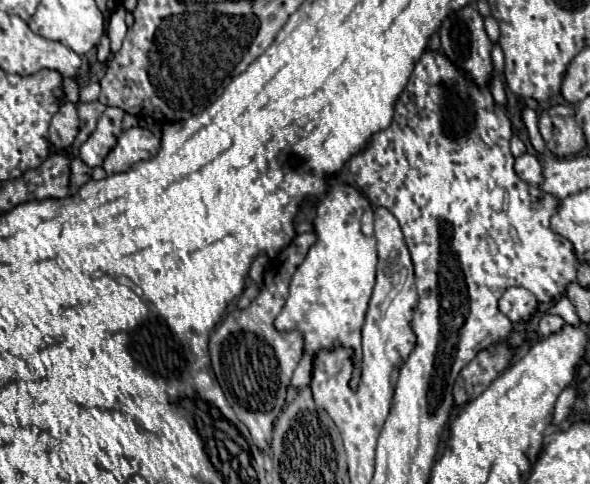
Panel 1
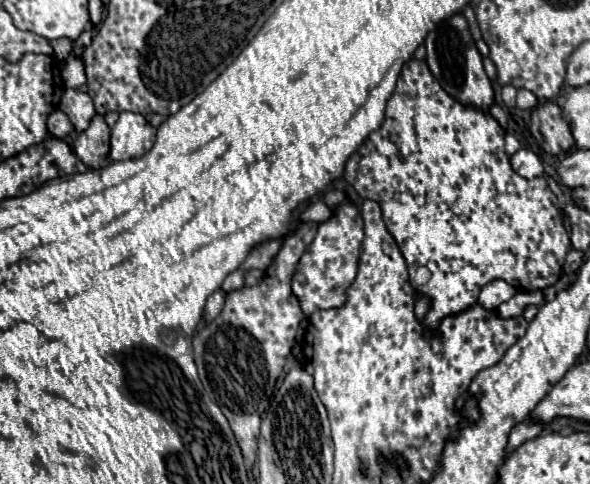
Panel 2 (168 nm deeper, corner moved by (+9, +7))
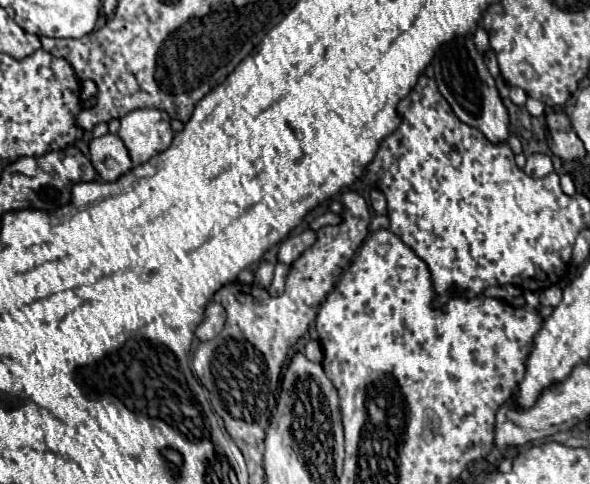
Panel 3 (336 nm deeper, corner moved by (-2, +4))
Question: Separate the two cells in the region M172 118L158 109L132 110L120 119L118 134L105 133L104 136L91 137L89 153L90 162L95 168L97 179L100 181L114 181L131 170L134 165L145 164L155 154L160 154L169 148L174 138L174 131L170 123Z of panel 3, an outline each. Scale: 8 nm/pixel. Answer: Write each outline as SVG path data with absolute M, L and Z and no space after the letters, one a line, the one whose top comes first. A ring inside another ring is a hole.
M147 108L132 110L120 119L121 128L118 131L118 136L121 137L123 144L127 147L133 165L145 164L155 154L160 154L169 148L174 138L174 131L170 126L171 120L172 118L167 112Z
M105 133L104 136L91 137L89 142L90 162L100 181L117 180L134 167L118 134Z

